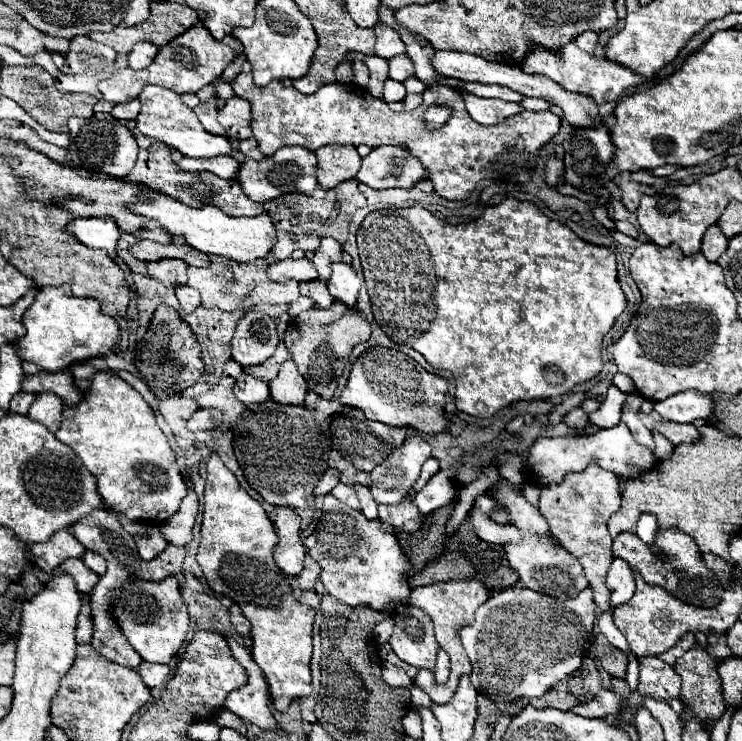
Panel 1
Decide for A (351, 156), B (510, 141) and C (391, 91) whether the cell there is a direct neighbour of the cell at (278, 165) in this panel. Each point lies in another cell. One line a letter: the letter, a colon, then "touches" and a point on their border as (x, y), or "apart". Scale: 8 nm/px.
A: touches (316, 169)
B: touches (291, 145)
C: apart

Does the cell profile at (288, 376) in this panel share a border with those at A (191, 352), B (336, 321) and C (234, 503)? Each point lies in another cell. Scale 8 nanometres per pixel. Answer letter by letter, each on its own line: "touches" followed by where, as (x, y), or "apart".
A: apart
B: touches (301, 373)
C: apart

